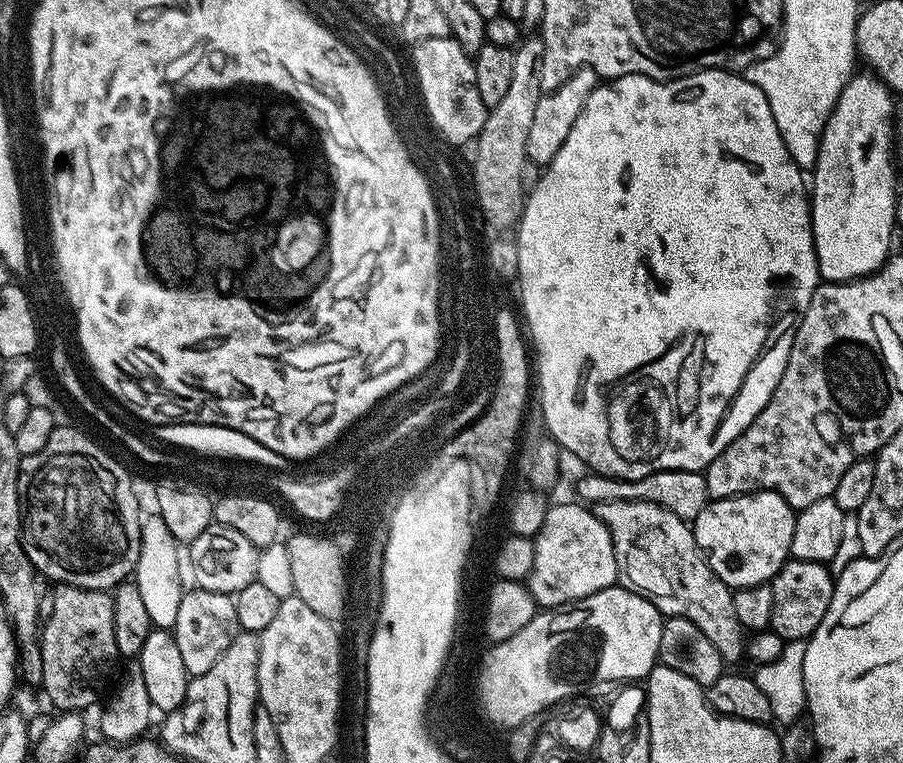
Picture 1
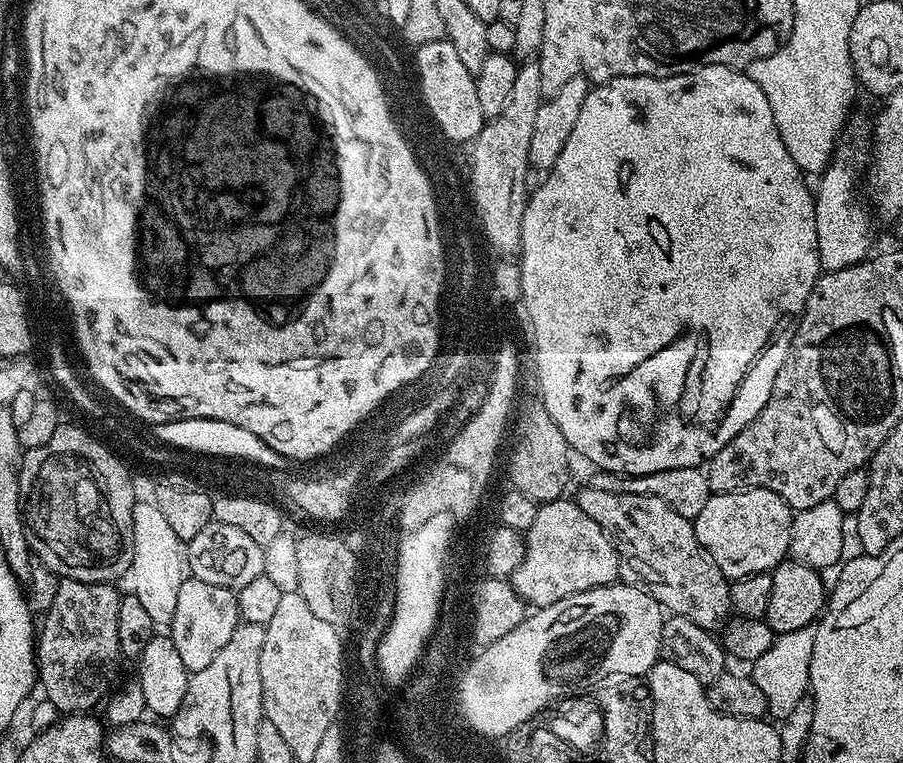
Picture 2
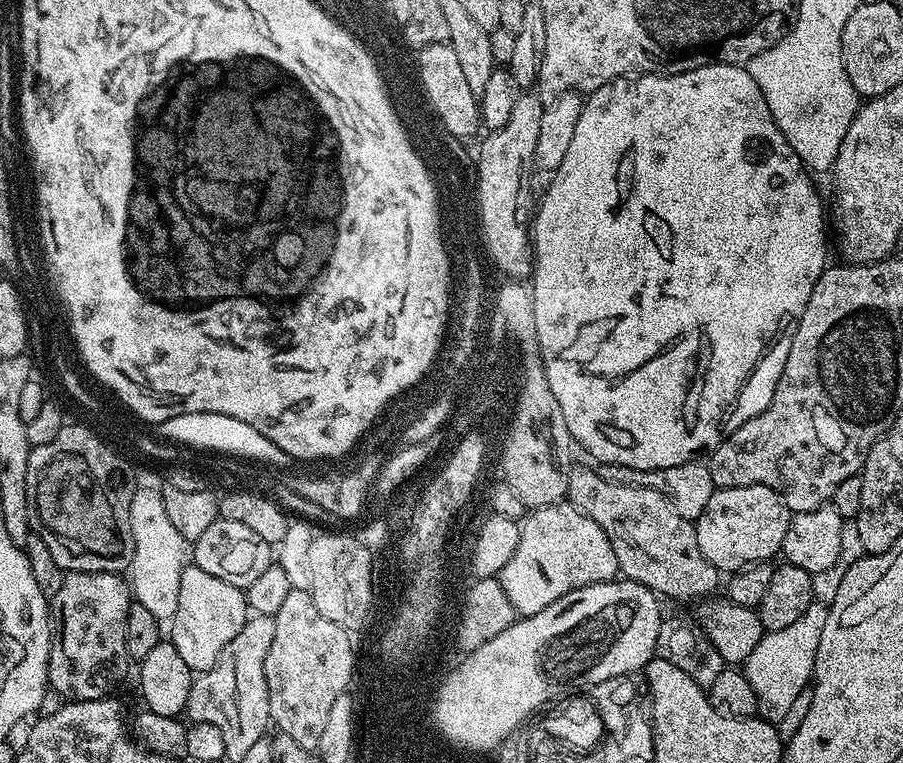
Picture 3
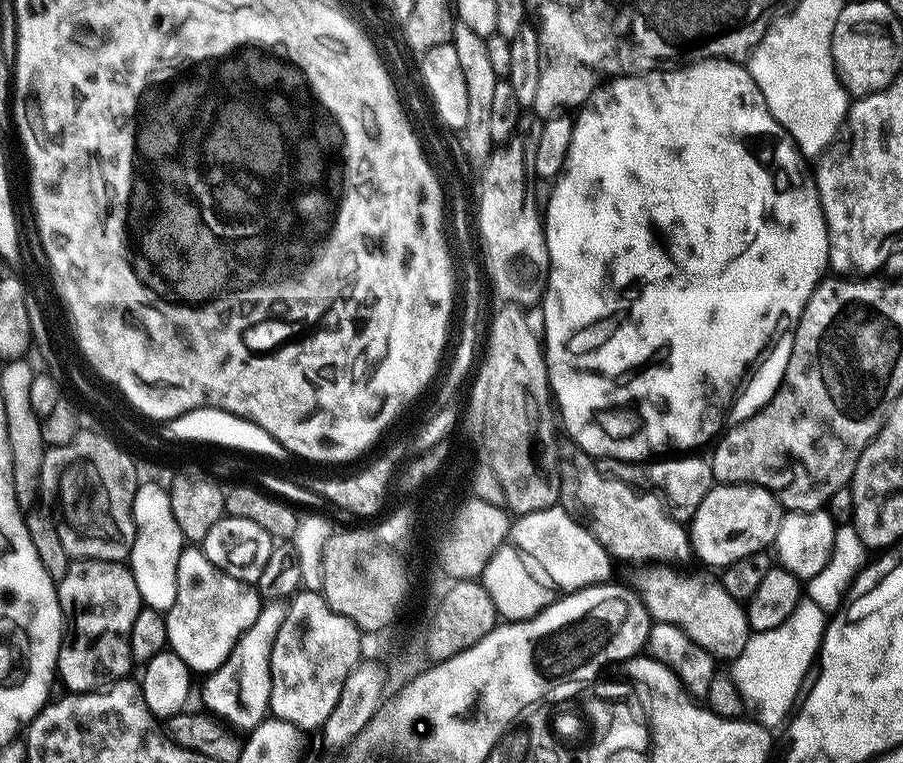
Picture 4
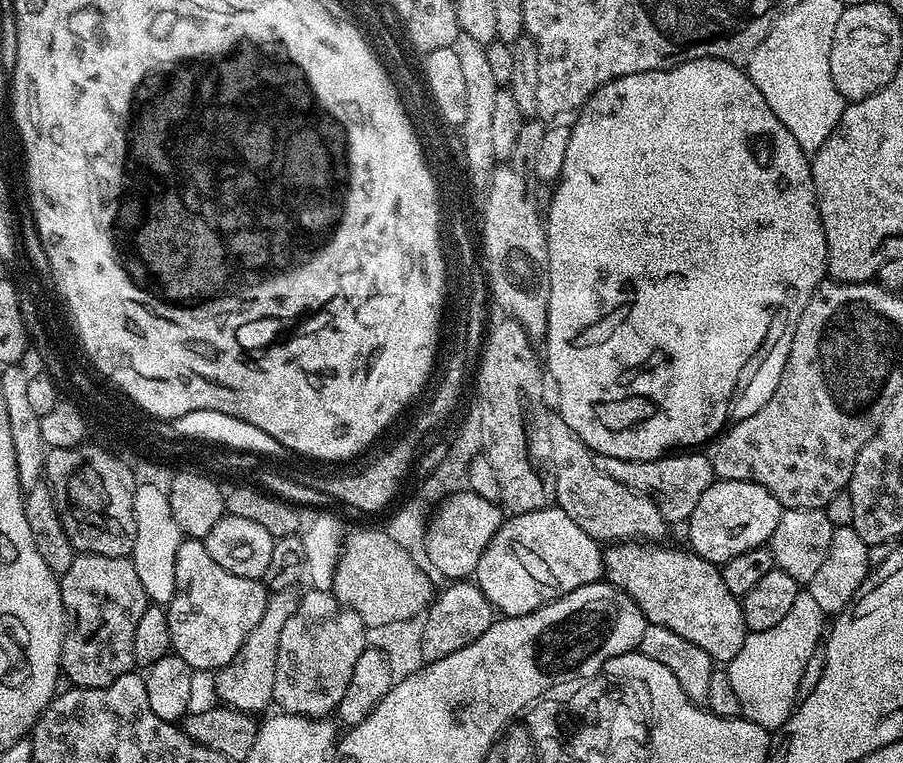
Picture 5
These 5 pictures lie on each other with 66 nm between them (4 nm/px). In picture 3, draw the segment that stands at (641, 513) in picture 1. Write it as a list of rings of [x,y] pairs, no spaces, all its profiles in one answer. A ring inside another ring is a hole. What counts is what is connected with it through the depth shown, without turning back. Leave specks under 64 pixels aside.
[[[589,466],[568,472],[566,500],[590,518],[590,522],[598,522],[610,546],[614,546],[620,572],[634,583],[644,584],[651,592],[661,597],[669,596],[672,600],[708,598],[719,584],[721,587],[721,573],[704,557],[698,546],[695,523],[682,518],[682,514],[678,514],[658,490],[606,482],[595,467]]]

